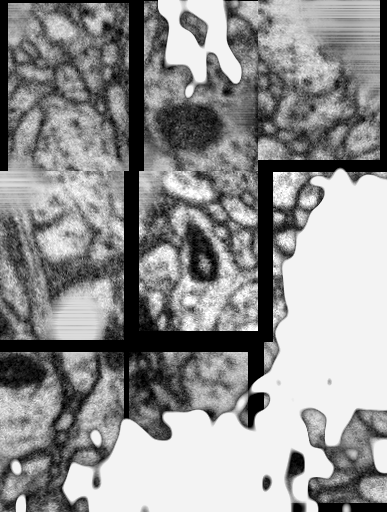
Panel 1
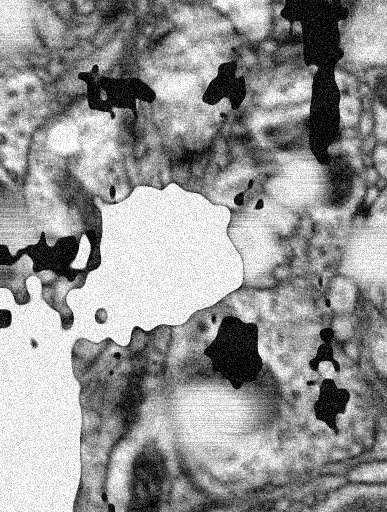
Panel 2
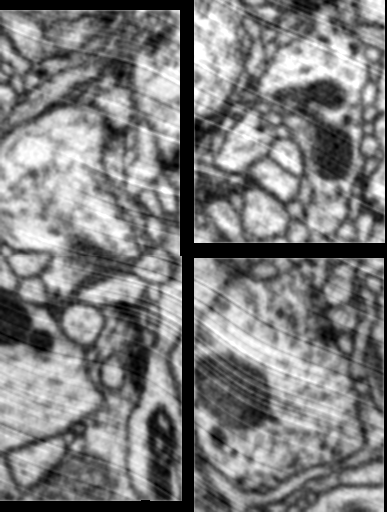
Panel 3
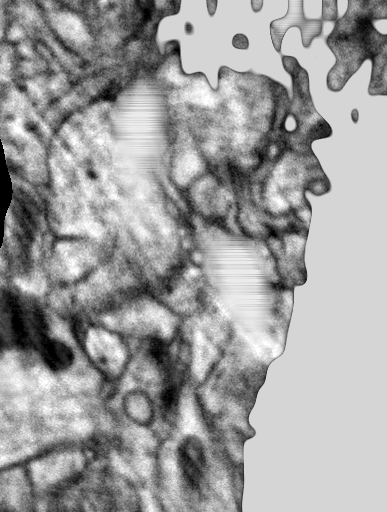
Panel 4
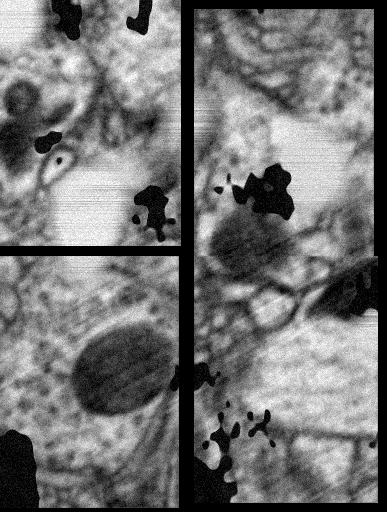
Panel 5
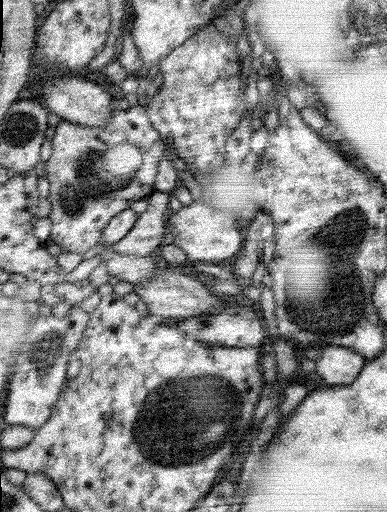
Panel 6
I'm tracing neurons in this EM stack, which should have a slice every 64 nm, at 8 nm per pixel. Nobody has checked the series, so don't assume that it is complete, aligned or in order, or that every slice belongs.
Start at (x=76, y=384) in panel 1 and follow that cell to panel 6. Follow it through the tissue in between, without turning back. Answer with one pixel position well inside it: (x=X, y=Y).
(x=335, y=366)

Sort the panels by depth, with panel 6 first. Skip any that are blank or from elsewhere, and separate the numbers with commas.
6, 5, 2, 3, 4, 1

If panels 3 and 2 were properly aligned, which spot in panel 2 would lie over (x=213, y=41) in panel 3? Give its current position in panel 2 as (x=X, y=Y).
(x=204, y=71)

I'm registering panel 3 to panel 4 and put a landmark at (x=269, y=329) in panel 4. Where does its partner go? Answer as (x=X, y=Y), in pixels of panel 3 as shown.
(x=247, y=326)

